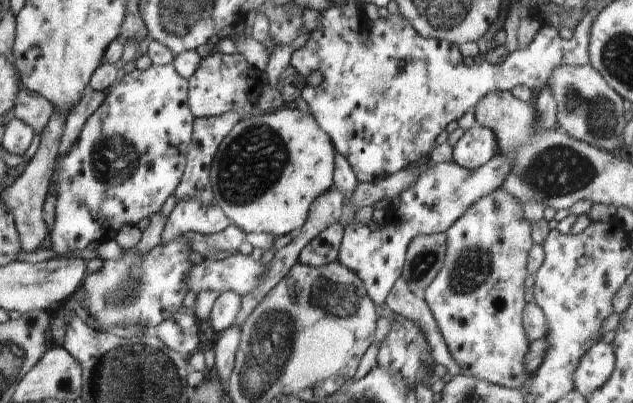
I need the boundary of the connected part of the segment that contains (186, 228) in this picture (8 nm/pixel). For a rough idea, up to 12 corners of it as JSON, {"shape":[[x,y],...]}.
{"shape":[[187,199],[166,220],[160,244],[233,222],[217,204]]}

